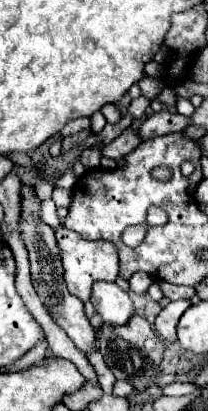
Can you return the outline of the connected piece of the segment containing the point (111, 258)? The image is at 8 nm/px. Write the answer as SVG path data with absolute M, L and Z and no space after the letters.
M59 227L55 231L61 253L63 253L63 269L65 269L65 283L69 291L79 297L83 303L89 301L91 296L91 285L95 281L115 281L119 275L119 257L117 257L117 247L111 241L99 239L99 241L87 241L79 237L79 233Z

